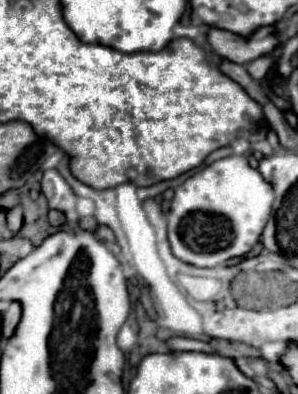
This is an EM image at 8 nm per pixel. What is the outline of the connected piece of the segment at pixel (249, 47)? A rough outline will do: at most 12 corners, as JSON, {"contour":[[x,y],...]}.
{"contour":[[273,26],[249,38],[211,28],[207,42],[217,56],[249,64],[271,54],[281,38]]}

